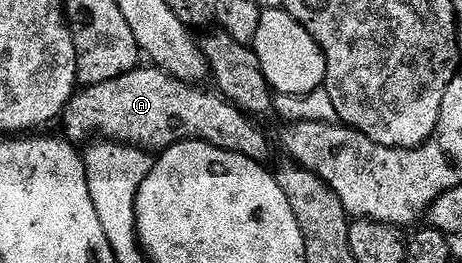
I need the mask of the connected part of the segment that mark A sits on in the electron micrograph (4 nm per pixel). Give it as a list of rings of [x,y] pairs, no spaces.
[[[144,64],[114,80],[77,89],[64,107],[63,133],[76,144],[99,136],[104,140],[127,142],[149,152],[163,152],[179,142],[195,140],[247,158],[264,160],[268,154],[268,138],[256,123],[259,121],[233,106],[215,89],[204,88]]]

